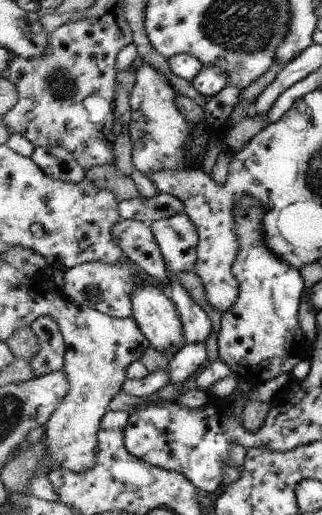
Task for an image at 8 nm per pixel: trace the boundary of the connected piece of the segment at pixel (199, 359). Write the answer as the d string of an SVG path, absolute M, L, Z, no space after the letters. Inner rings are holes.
M185 343L176 354L170 356L168 370L171 382L182 384L195 376L207 360L209 358L204 343Z

